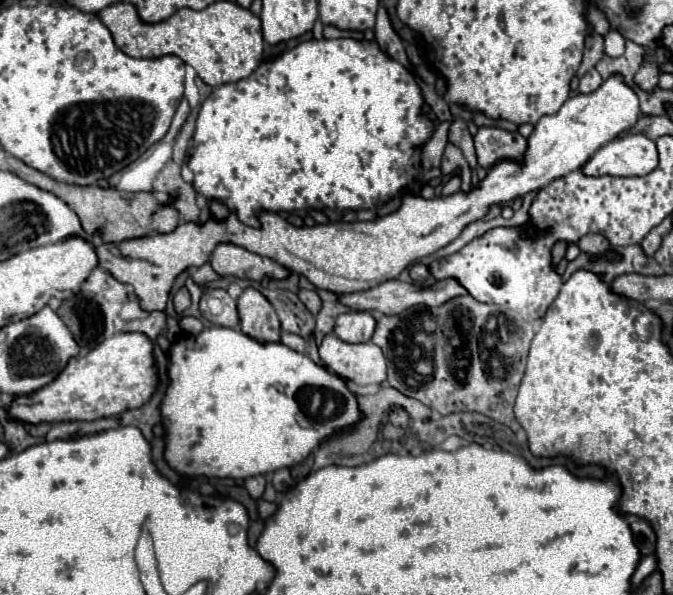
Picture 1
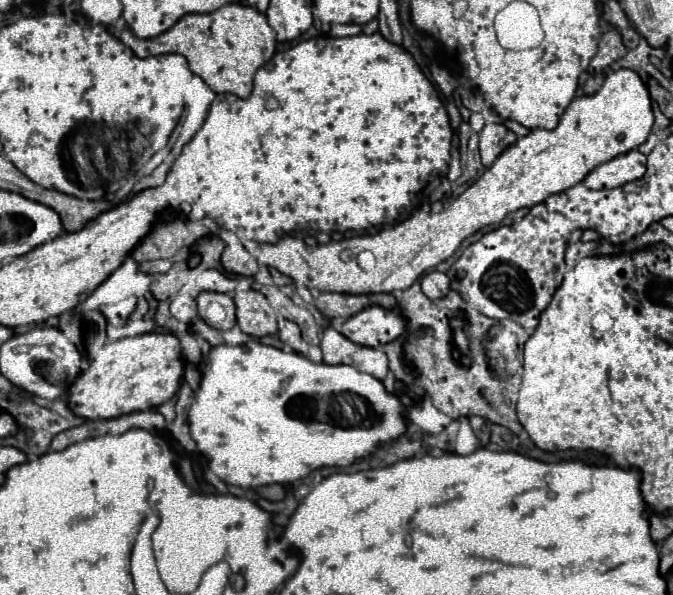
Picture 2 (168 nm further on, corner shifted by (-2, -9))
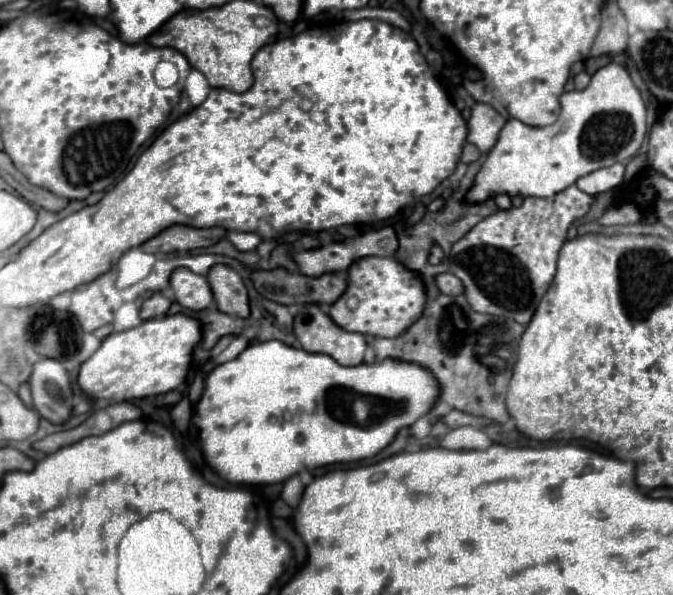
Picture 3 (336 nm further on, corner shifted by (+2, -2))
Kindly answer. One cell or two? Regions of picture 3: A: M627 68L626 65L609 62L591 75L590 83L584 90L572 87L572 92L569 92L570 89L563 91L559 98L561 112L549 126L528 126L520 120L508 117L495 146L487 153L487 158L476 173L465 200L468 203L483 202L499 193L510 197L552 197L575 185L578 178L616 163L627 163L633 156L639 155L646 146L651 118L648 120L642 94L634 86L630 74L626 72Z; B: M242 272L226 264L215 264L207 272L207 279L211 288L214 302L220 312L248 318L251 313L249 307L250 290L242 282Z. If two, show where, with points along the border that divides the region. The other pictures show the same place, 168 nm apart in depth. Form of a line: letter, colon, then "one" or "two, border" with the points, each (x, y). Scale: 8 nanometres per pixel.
A: one
B: one

